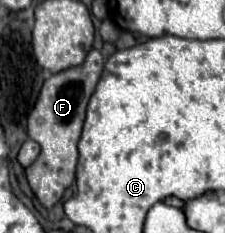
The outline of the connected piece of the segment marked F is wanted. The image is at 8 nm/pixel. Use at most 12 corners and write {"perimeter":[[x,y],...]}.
{"perimeter":[[101,51],[45,79],[27,117],[41,153],[25,169],[55,207],[75,181]]}

